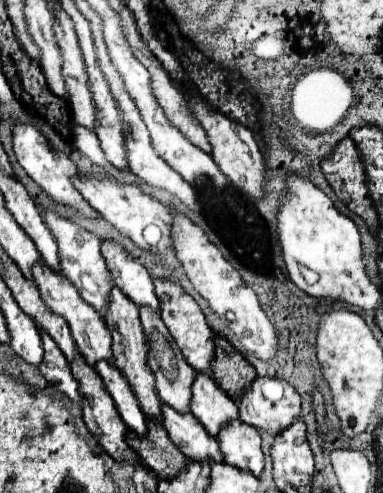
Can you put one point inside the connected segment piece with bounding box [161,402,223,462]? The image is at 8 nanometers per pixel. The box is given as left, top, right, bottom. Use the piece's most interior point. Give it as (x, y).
(186, 433)

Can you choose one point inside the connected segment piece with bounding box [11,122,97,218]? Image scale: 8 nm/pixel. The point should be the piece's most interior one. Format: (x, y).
(52, 170)

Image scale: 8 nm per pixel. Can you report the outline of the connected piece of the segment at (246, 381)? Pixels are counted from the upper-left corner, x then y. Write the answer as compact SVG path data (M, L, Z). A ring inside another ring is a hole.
M217 334L213 342L215 342L215 358L211 362L213 378L229 396L239 398L245 386L249 386L255 380L257 372L245 360L245 356L237 352L231 346L231 342L227 342L223 336Z

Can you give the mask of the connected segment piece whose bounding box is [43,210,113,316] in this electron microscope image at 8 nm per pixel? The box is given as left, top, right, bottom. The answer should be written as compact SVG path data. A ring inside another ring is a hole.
M43 210L43 218L47 228L51 230L57 248L59 248L59 256L61 256L61 272L75 284L75 288L79 290L81 298L91 304L101 316L105 314L107 308L107 300L109 300L109 292L113 288L113 276L109 274L109 268L105 264L105 258L99 252L99 238L95 234L91 234L89 230L85 230L83 226L71 222L69 218L59 216L53 210Z

